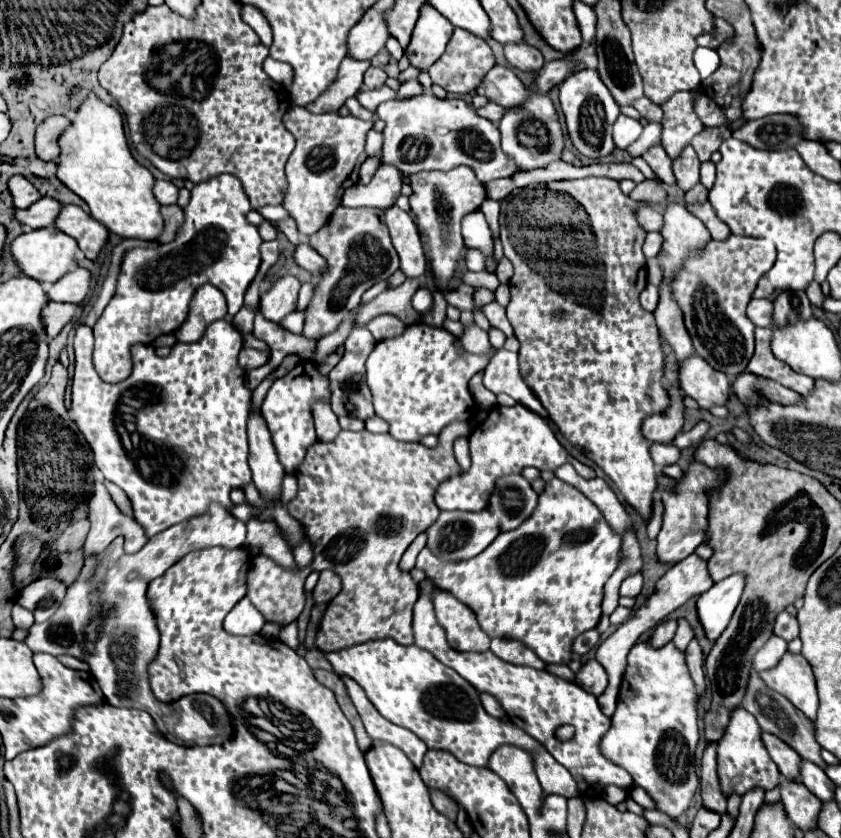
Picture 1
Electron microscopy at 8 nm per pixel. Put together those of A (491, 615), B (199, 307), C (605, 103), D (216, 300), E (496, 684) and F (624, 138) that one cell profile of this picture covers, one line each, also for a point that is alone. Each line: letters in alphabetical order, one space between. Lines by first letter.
A
B D
C
E
F

